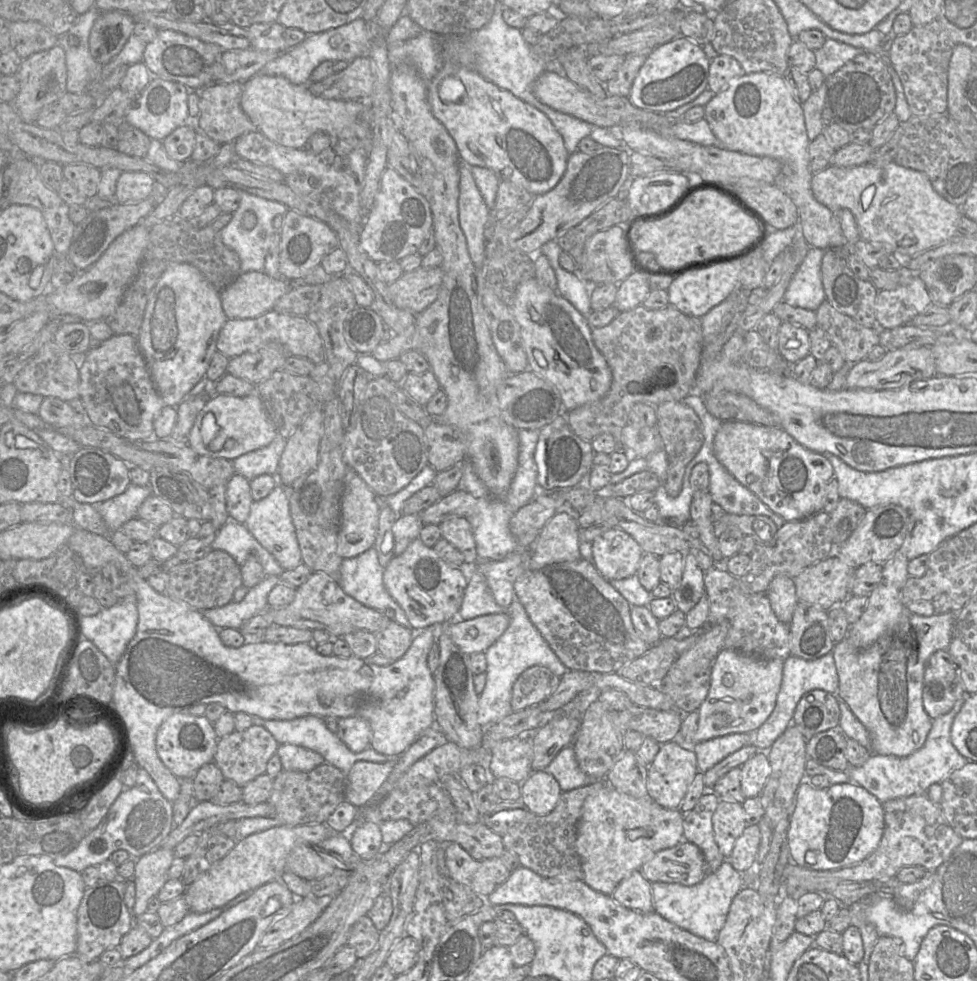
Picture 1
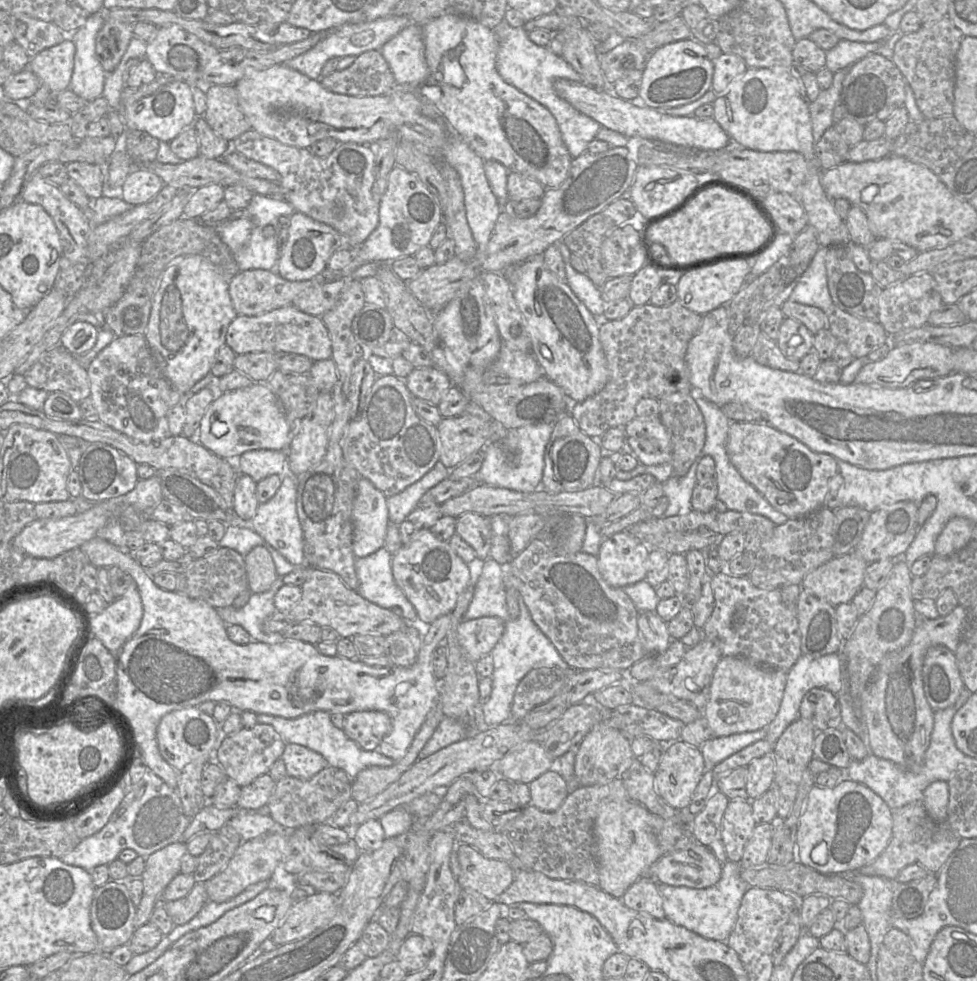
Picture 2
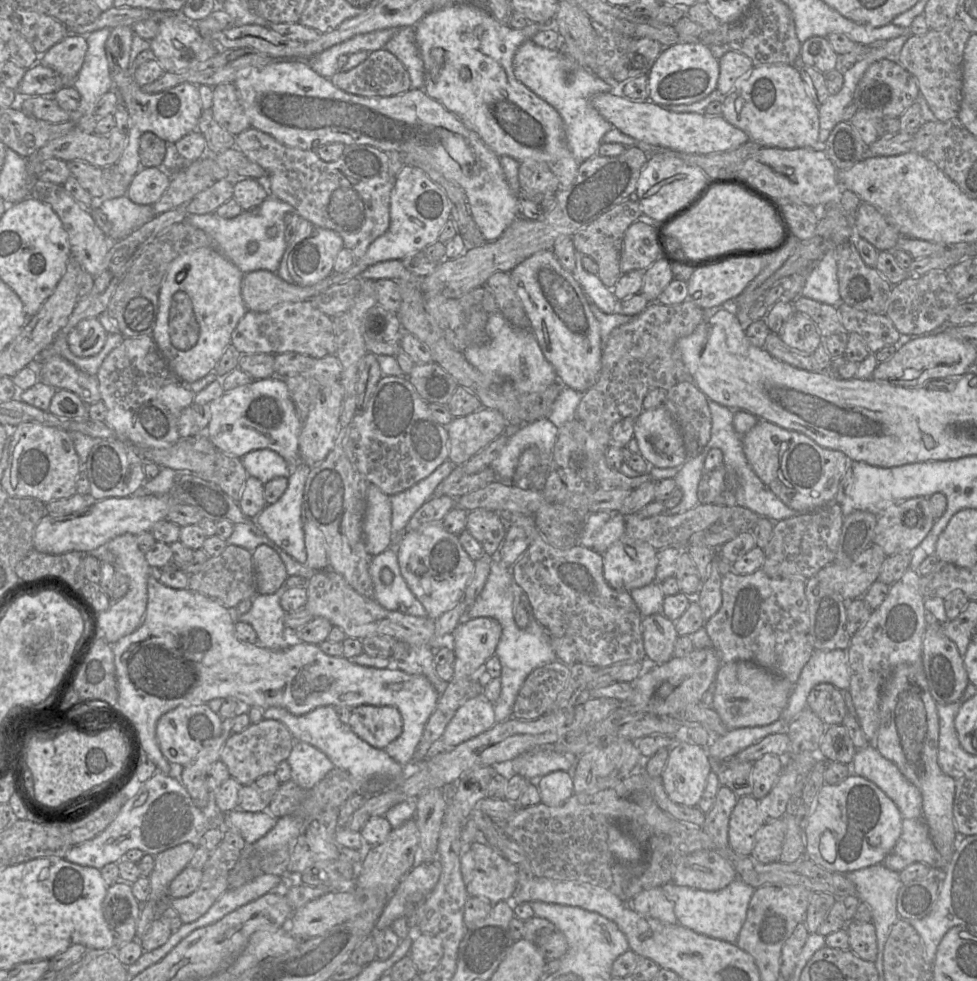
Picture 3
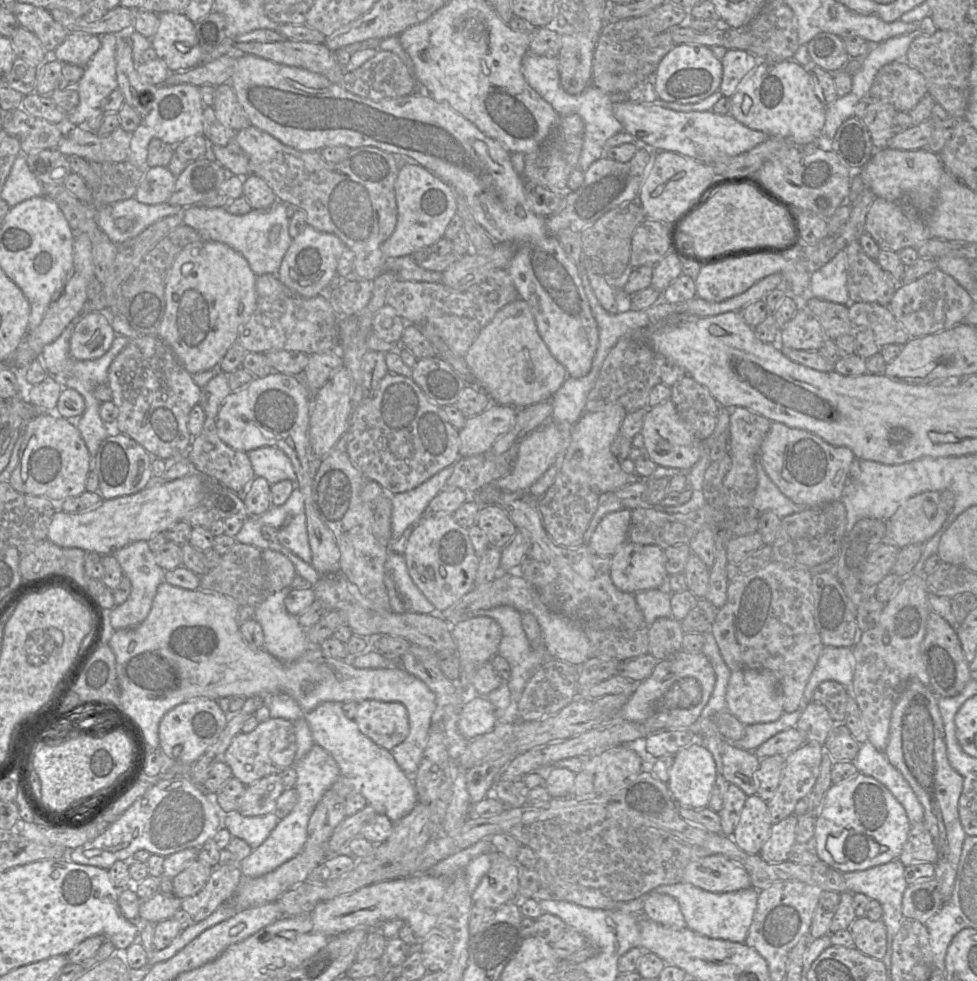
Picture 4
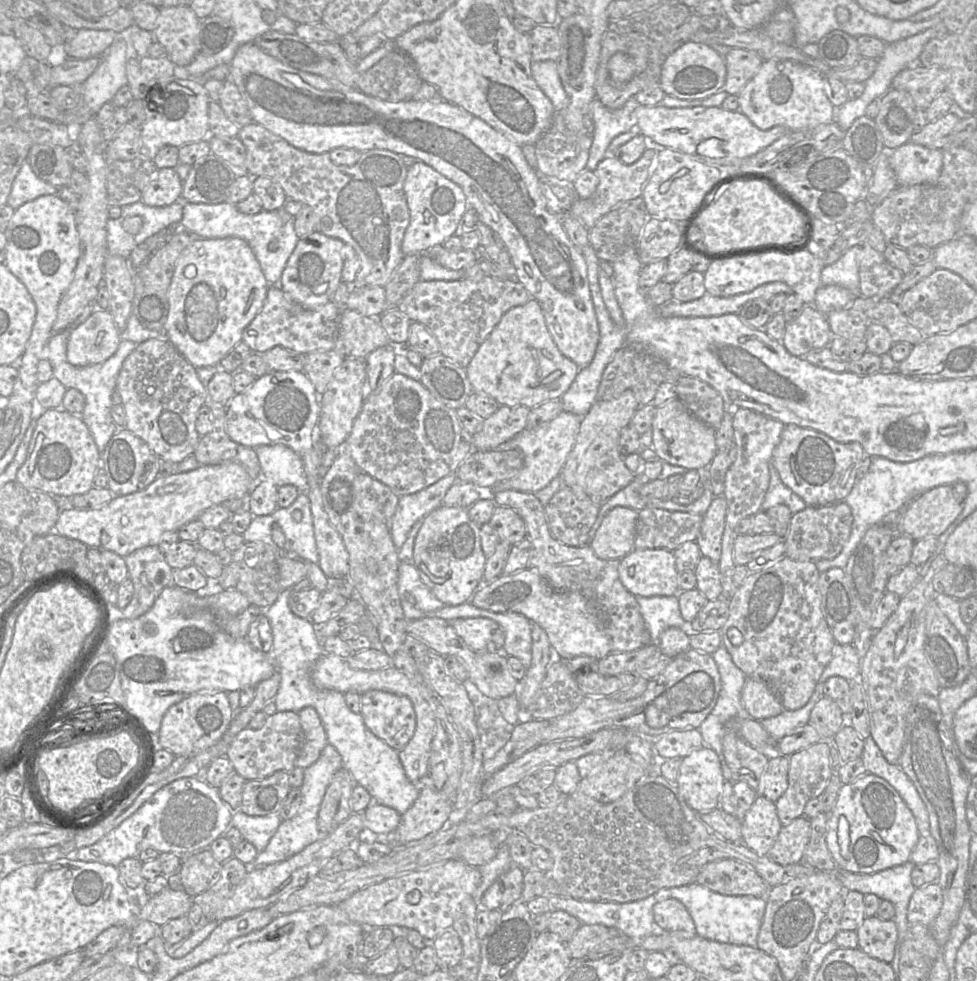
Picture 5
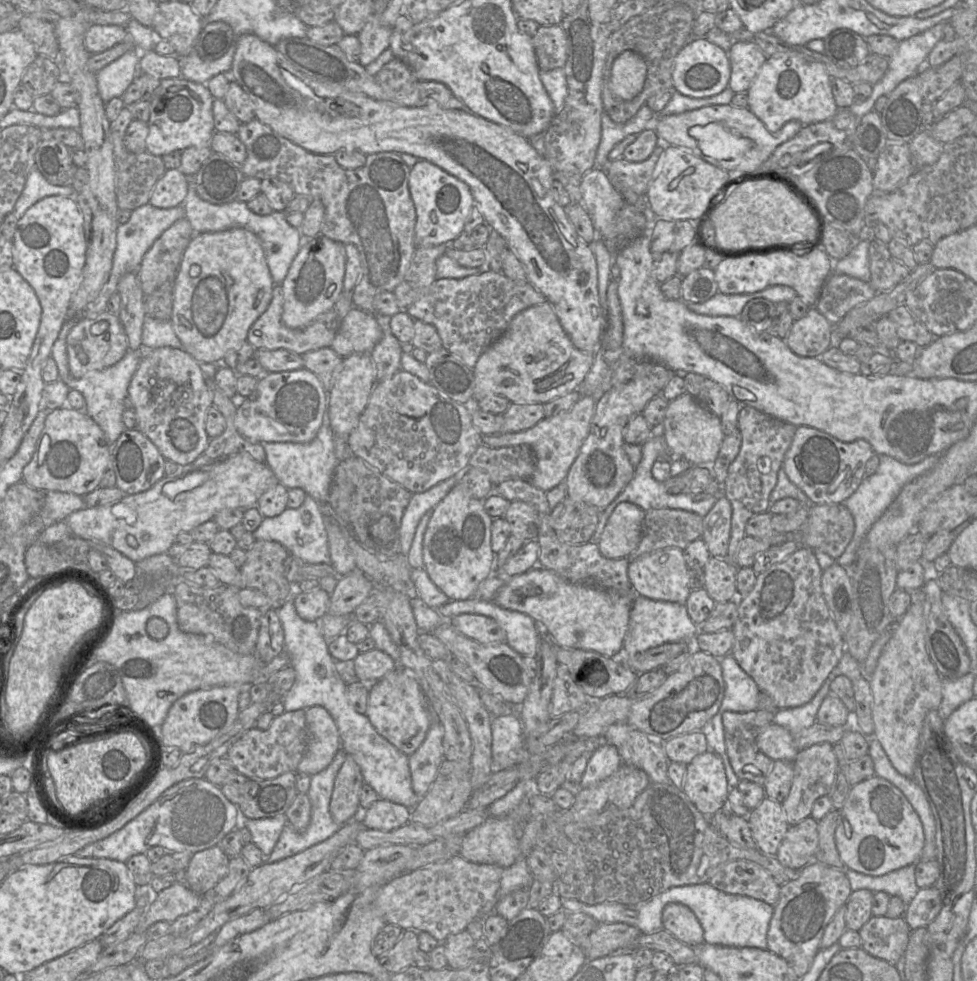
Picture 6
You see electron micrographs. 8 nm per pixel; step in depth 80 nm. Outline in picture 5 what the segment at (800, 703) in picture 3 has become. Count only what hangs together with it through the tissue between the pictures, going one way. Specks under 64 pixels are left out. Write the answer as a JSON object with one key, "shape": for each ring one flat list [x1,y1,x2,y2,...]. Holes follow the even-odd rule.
{"shape":[[835,644,832,658,821,674,816,687,823,686,833,677,840,676,848,681,859,681,861,659,853,644]]}

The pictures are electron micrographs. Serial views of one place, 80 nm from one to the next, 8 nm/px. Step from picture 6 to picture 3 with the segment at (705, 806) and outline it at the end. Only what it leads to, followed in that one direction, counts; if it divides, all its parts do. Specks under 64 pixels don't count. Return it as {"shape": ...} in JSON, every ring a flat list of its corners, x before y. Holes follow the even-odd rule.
{"shape":[[680,739,669,748,668,760,659,778,672,801,695,807,711,771,712,759,706,747]]}

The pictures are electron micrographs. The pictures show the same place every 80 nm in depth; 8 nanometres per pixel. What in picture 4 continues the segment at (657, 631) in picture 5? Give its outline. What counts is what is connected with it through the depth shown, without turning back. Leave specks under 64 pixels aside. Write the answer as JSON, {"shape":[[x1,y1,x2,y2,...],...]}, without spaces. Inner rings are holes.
{"shape":[[665,587,643,590,634,594,648,627,658,618,673,618,670,605,671,594]]}

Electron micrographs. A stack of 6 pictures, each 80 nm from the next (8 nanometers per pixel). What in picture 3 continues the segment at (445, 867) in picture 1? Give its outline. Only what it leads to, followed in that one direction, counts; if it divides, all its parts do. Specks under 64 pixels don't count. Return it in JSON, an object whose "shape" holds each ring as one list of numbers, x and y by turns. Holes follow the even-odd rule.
{"shape":[[474,842,465,851,472,853,475,862,471,879,465,883,469,896,484,898,492,905,511,900,518,887,517,865,487,844]]}

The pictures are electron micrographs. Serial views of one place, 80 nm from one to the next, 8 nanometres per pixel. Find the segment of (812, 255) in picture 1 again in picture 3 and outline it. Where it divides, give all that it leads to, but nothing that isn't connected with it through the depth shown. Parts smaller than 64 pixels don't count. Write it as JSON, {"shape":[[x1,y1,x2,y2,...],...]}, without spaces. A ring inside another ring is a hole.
{"shape":[[836,250,828,251,808,275,801,296,838,307,842,302,837,278]]}

